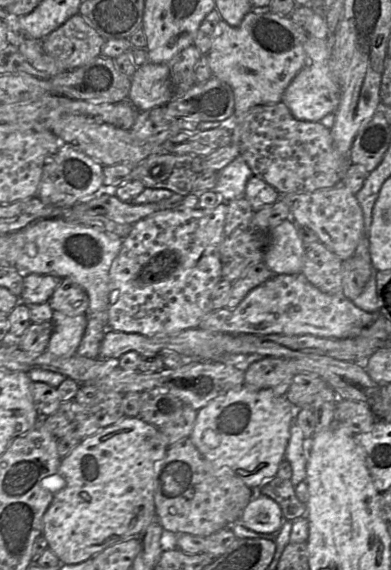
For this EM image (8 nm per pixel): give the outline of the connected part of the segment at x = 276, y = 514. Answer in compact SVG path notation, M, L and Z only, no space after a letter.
M261 493L251 498L239 519L245 528L264 534L279 532L284 521L287 520L284 520L280 506Z

